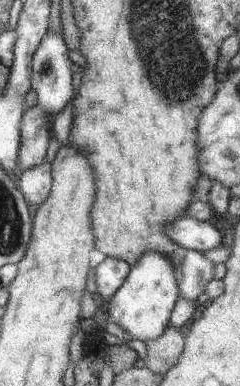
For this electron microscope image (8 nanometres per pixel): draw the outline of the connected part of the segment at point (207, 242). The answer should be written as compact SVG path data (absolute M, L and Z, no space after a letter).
M183 216L165 224L163 230L165 236L171 238L182 250L191 249L204 253L223 246L223 236L213 222Z

